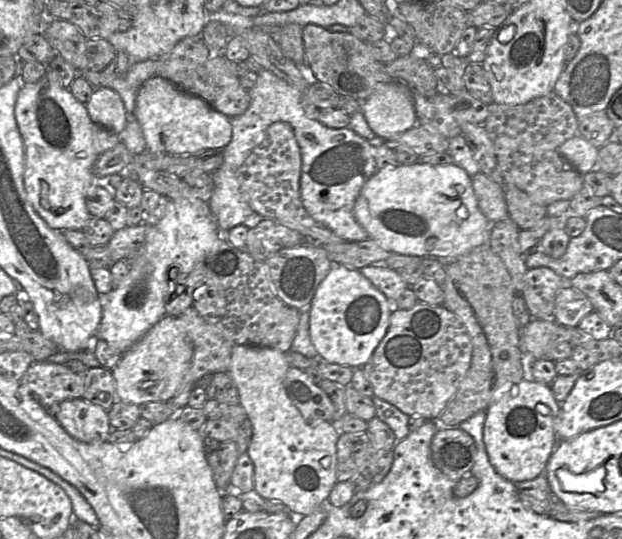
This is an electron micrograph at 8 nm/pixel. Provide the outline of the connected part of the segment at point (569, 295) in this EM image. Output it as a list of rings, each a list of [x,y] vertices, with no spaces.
[[[566,281],[555,298],[553,319],[557,324],[566,327],[577,327],[580,321],[594,311],[589,298]]]

